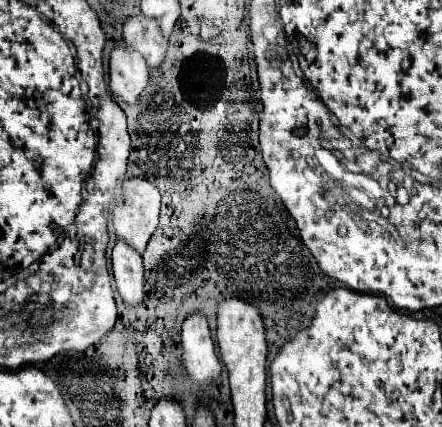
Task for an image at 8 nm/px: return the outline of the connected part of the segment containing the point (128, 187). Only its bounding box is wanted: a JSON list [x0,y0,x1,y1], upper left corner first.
[113,179,159,255]

